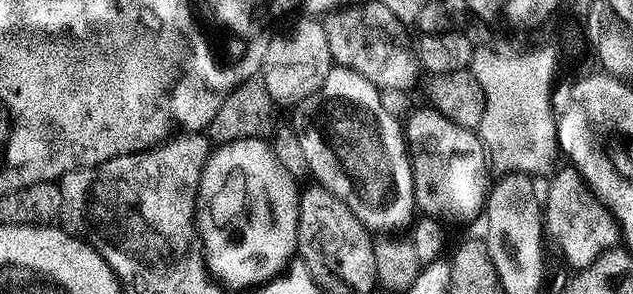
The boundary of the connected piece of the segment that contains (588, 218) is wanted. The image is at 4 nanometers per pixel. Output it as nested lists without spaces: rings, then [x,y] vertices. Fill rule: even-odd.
[[[561,166],[546,184],[548,192],[542,195],[542,210],[547,242],[556,246],[557,253],[573,267],[573,272],[581,273],[591,267],[603,251],[609,250],[615,239],[617,242],[617,224],[607,210],[596,211],[597,204],[586,194],[583,180],[575,167]]]

